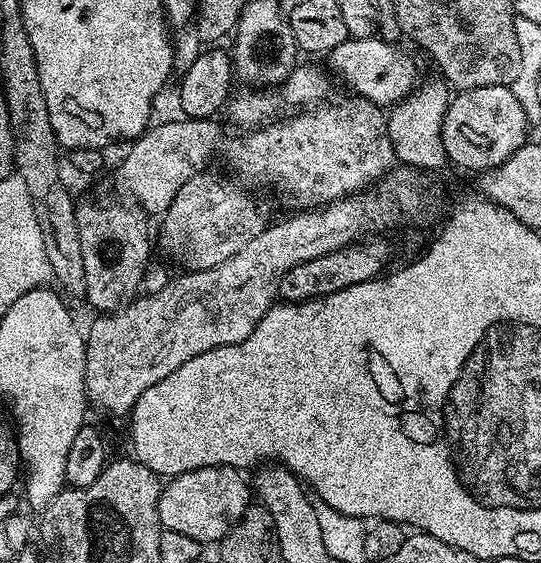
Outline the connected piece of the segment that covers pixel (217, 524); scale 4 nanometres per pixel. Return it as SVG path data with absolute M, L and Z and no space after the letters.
M201 467L167 478L158 502L163 528L172 533L184 533L203 545L217 544L251 506L252 487L242 475L245 474L236 467Z

